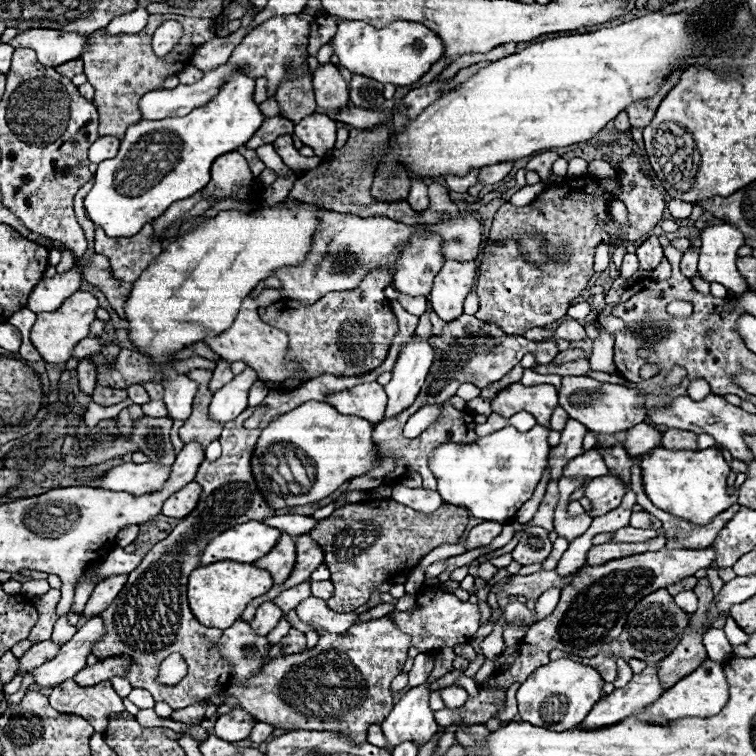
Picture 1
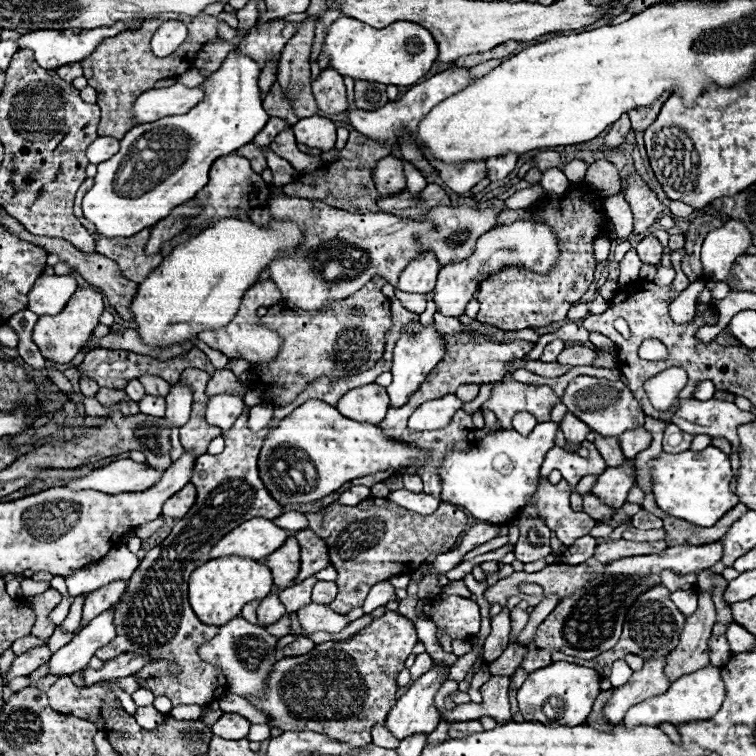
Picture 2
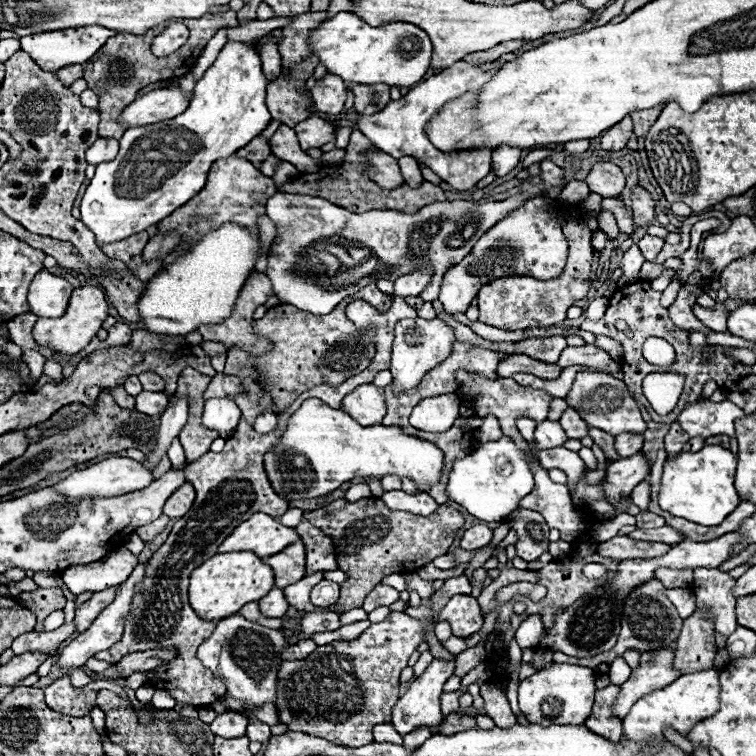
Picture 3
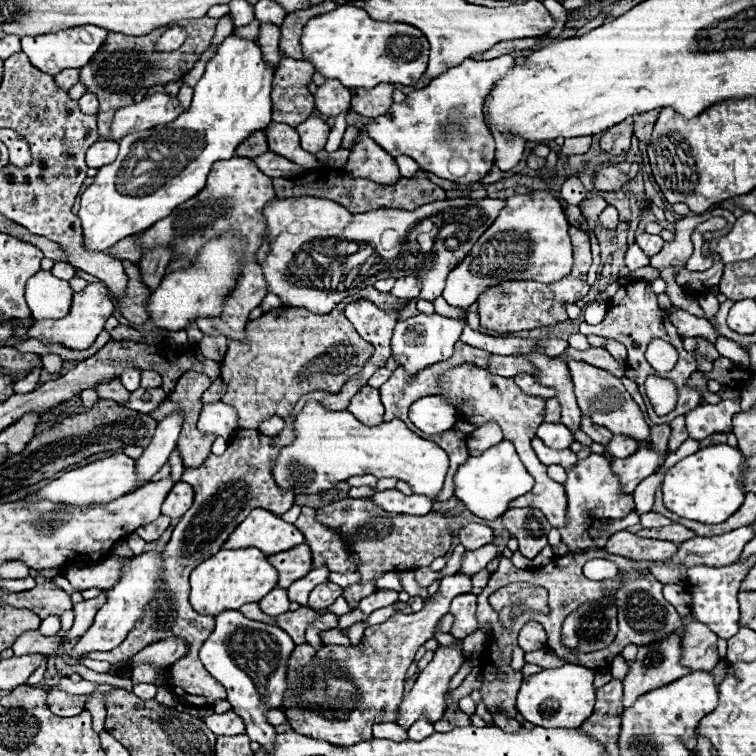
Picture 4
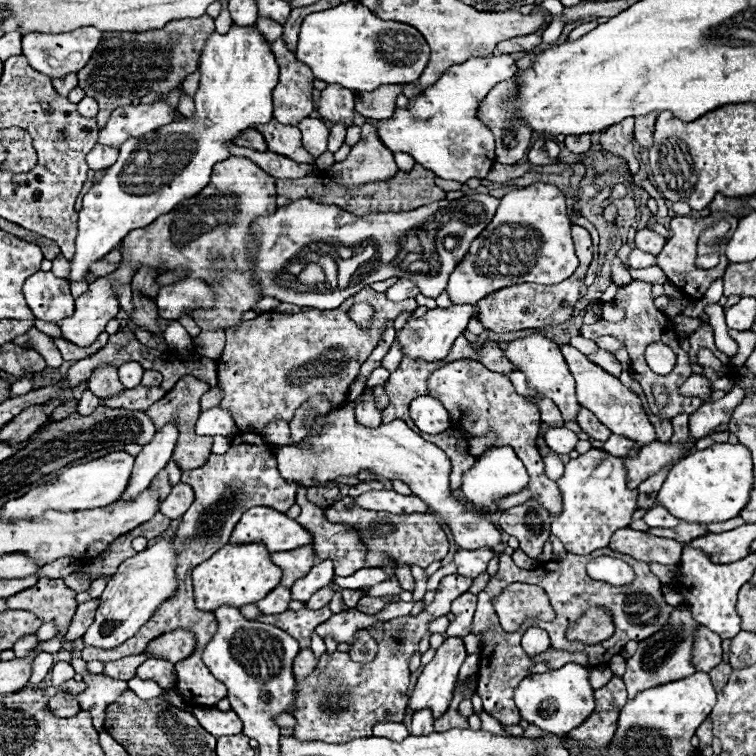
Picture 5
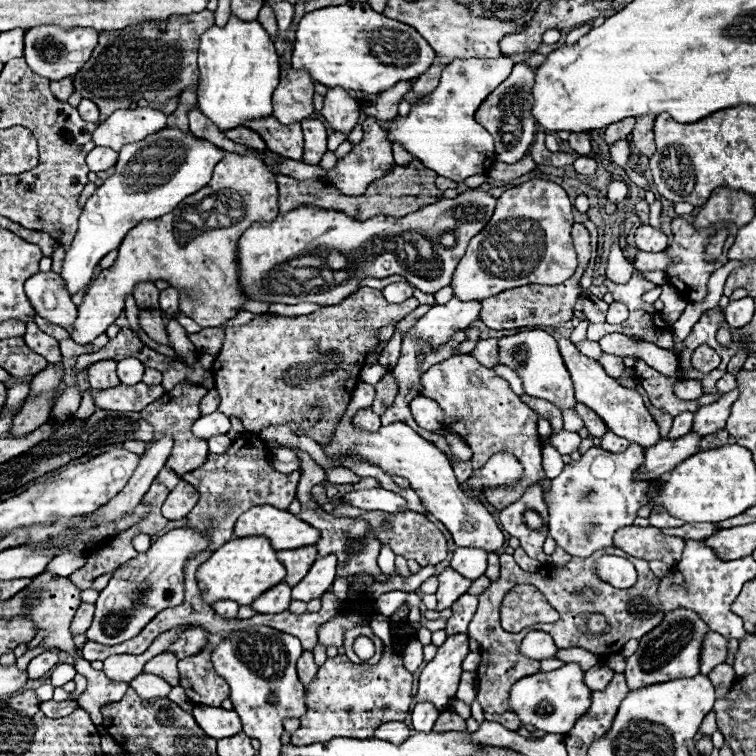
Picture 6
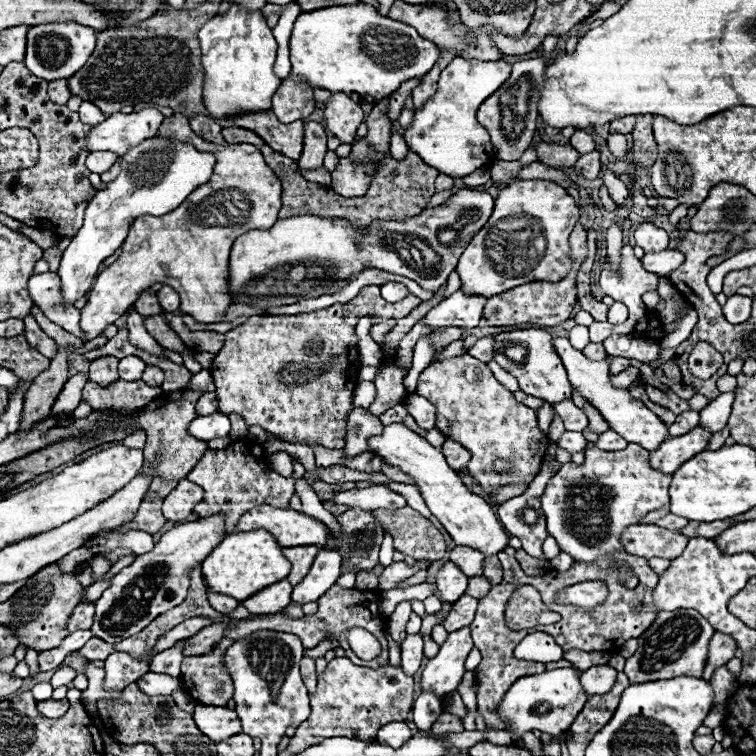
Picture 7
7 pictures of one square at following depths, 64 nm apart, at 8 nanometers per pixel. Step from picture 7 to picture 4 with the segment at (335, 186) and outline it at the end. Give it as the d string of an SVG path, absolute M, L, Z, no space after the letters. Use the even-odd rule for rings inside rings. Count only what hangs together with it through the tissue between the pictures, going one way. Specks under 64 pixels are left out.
M366 128L362 130L362 138L358 140L358 144L350 150L350 158L342 172L352 174L354 178L374 180L378 184L394 184L400 178L394 158L368 138Z

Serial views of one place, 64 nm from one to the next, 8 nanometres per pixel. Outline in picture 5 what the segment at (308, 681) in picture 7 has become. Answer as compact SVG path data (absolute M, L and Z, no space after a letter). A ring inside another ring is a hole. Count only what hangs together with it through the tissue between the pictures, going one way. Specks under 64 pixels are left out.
M300 648L298 656L296 656L296 660L294 660L294 676L296 676L298 680L308 678L310 672L314 670L316 662L318 662L318 660L314 658L314 654L312 654L310 648Z

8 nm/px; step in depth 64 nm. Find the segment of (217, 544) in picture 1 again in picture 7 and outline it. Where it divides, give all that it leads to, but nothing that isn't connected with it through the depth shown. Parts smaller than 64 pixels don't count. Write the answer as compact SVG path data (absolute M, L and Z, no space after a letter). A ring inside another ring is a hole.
M258 506L244 512L236 524L236 530L270 530L280 546L324 546L330 540L330 530L320 520L306 516L302 512L290 508L274 508L274 506Z

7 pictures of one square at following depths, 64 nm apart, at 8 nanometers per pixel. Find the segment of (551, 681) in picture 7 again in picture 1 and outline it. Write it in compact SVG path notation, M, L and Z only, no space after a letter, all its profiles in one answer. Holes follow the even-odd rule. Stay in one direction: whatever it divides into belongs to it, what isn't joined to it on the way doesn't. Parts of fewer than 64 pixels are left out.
M568 658L552 660L550 664L534 670L522 682L522 686L516 694L518 712L524 722L530 722L534 726L544 726L550 730L576 728L588 716L588 712L594 708L594 704L600 700L602 684L604 684L604 680L592 666L578 664Z

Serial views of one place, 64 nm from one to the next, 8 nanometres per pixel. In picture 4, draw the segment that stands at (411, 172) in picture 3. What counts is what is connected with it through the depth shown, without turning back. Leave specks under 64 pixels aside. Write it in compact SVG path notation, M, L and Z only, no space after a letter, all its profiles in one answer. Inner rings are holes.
M398 156L398 158L396 158L396 164L398 164L400 174L402 174L404 178L412 178L412 176L416 174L416 170L418 170L418 164L416 164L410 156Z

